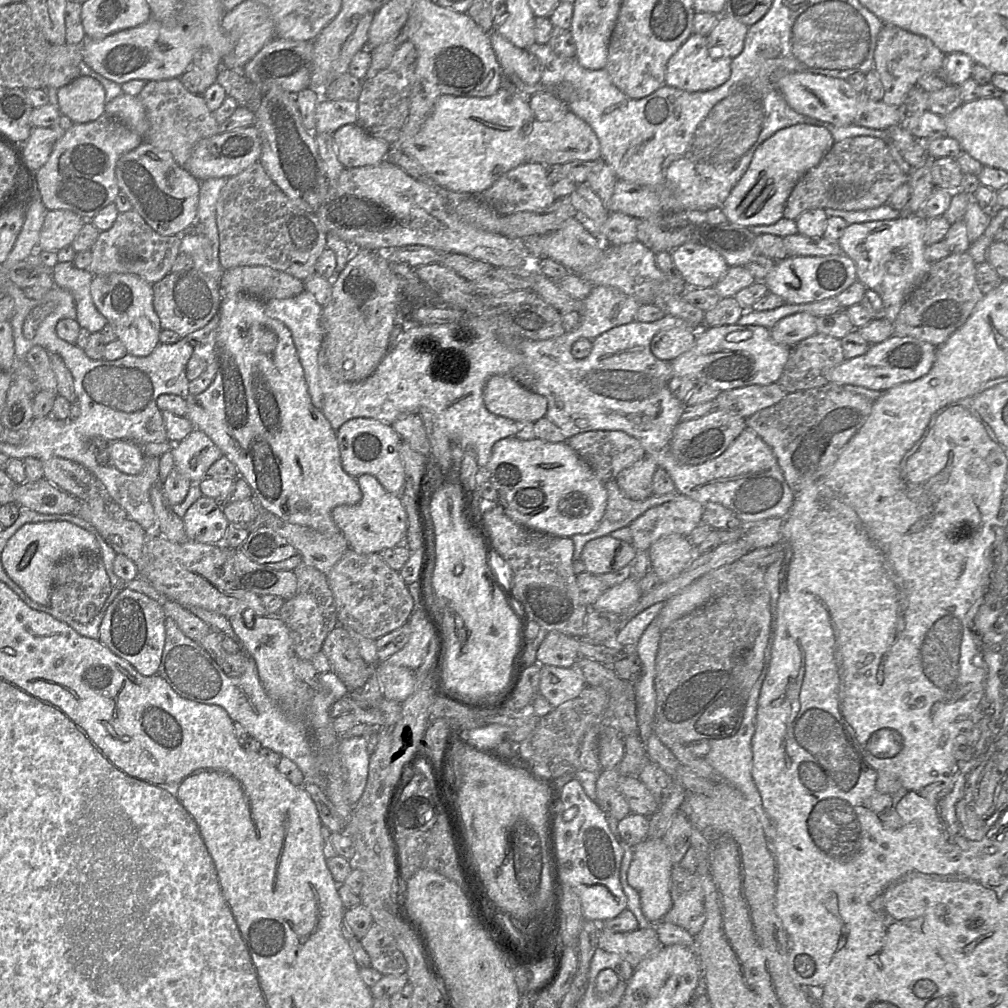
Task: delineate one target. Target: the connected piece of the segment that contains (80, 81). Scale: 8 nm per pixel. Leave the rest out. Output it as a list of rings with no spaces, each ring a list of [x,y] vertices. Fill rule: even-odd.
[[[80,76],[58,89],[58,107],[73,124],[93,122],[105,114],[105,90],[100,82]]]

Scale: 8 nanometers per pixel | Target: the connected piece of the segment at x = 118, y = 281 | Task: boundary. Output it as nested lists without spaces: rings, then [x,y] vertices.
[[[112,273],[95,276],[90,291],[96,308],[113,328],[117,339],[124,344],[127,354],[146,357],[160,344],[162,328],[154,310],[151,284],[134,274]]]

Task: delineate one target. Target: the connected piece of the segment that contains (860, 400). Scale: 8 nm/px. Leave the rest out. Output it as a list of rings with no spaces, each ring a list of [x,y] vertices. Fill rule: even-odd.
[[[828,382],[821,387],[787,393],[778,403],[745,419],[746,427],[756,432],[772,449],[794,493],[800,492],[831,469],[871,412],[872,401],[844,390],[842,385],[847,384]]]

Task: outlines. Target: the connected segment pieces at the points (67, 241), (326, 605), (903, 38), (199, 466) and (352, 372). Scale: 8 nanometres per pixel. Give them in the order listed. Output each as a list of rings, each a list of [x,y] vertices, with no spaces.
[[[48,210],[40,230],[37,249],[58,252],[71,245],[86,220],[69,210]]]
[[[303,560],[293,572],[297,578],[297,591],[295,596],[285,600],[276,615],[268,616],[278,616],[285,622],[293,639],[295,655],[302,660],[311,661],[313,656],[321,650],[322,644],[328,633],[338,625],[336,605],[333,593],[328,584],[327,576],[324,573]]]
[[[884,24],[878,35],[874,53],[874,71],[884,87],[882,102],[903,107],[909,91],[924,74],[942,70],[945,56],[946,54],[930,39],[895,25]]]
[[[194,429],[170,452],[174,467],[191,482],[205,478],[210,466],[223,456],[218,446],[198,429]]]
[[[356,249],[355,256],[349,260],[344,270],[340,273],[337,281],[332,285],[331,299],[328,304],[322,307],[322,327],[323,341],[321,347],[324,347],[326,353],[326,364],[332,375],[340,381],[356,382],[367,378],[371,375],[380,361],[388,351],[388,339],[394,324],[399,321],[397,314],[397,302],[399,297],[400,284],[395,275],[389,268],[389,261],[386,258],[386,252],[376,252],[366,249]]]

